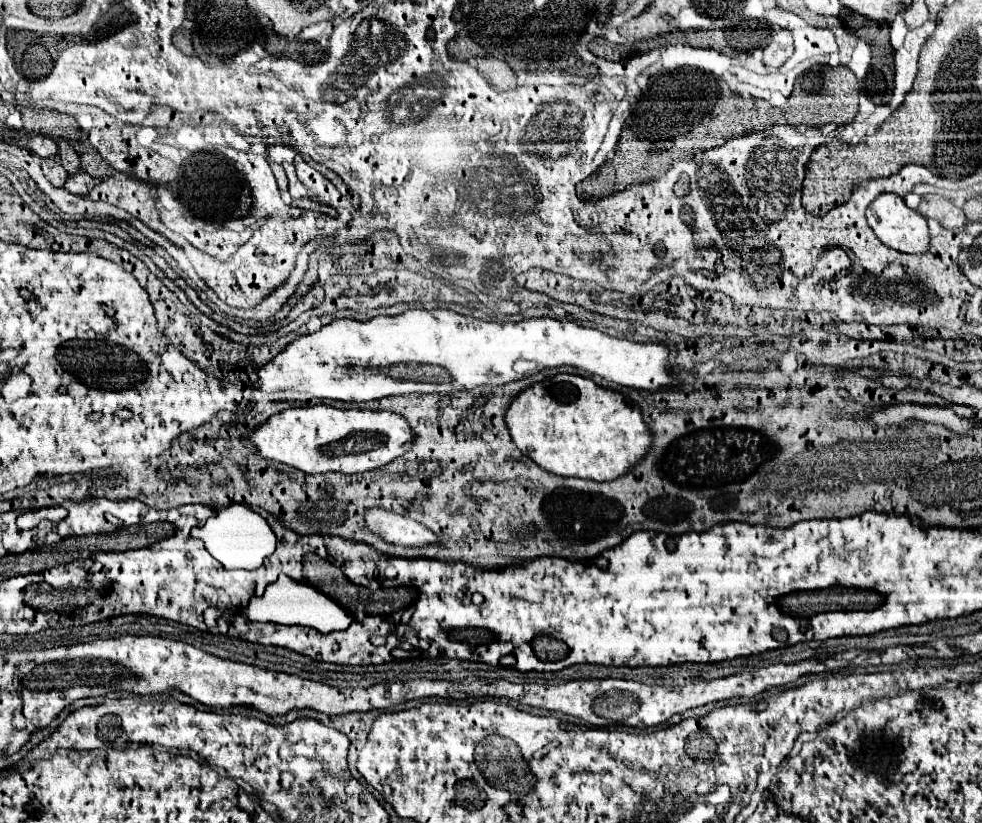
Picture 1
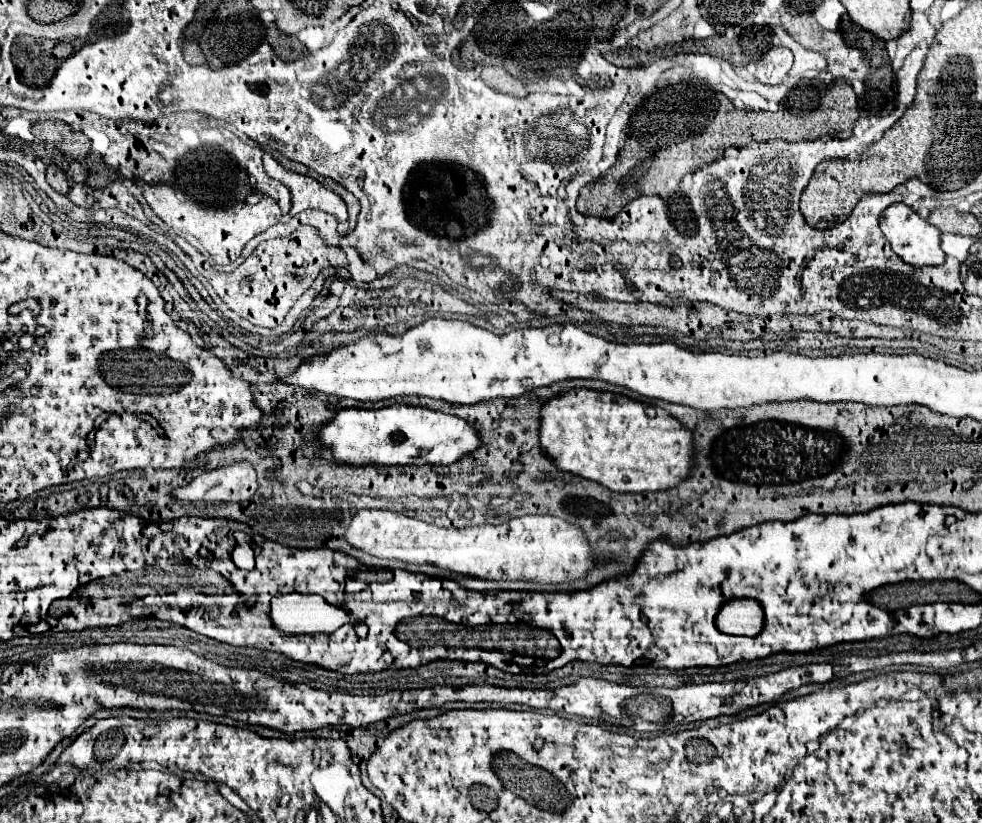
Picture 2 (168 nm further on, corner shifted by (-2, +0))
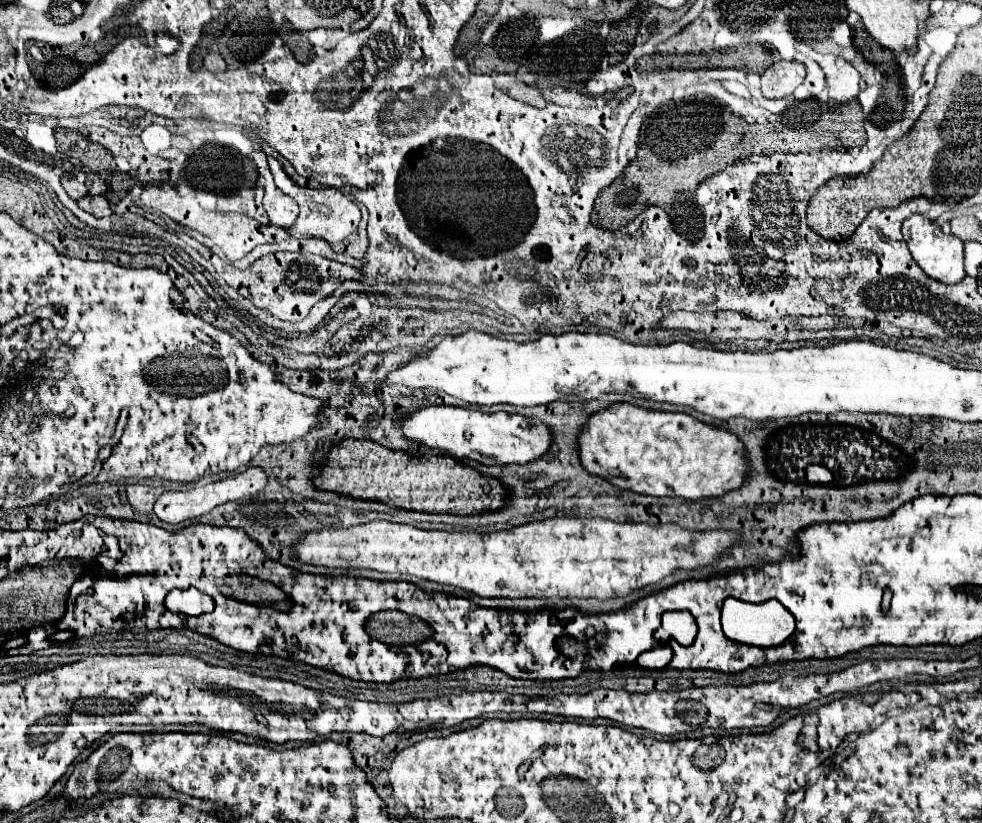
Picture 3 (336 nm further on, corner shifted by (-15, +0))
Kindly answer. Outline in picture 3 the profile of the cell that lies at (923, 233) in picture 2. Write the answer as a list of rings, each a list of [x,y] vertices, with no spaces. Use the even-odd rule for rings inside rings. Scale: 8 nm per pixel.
[[[910,215],[902,223],[902,235],[904,235],[904,241],[908,243],[908,249],[914,257],[914,261],[922,267],[922,271],[926,275],[930,275],[938,281],[944,281],[944,283],[956,283],[966,275],[966,271],[964,271],[964,243],[958,237],[954,237],[952,233],[946,235],[932,221],[928,221],[920,215]]]

